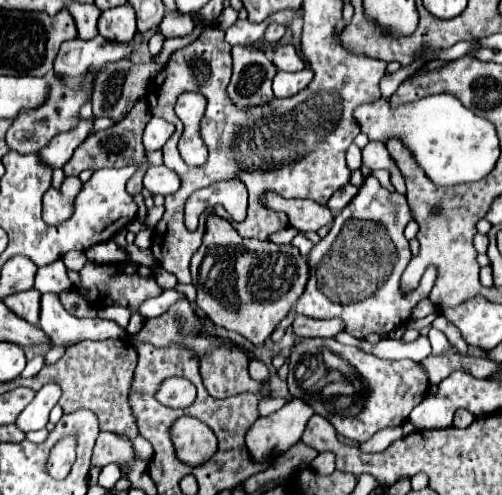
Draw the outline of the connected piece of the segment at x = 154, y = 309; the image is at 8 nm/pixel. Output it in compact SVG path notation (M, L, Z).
M164 290L162 296L150 298L150 300L142 302L142 308L138 308L138 314L140 314L142 318L160 316L160 314L164 314L164 312L172 306L172 302L178 302L180 298L184 298L184 294L180 294L180 292L176 292L176 290Z

